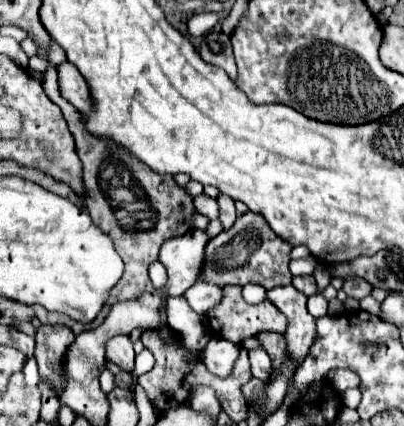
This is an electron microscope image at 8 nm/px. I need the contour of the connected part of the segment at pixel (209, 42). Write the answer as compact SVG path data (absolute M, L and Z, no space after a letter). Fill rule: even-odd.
M207 33L201 47L199 47L199 55L203 57L203 61L217 65L221 69L225 69L225 73L235 79L237 77L237 65L233 59L233 49L231 49L231 39L225 33Z

